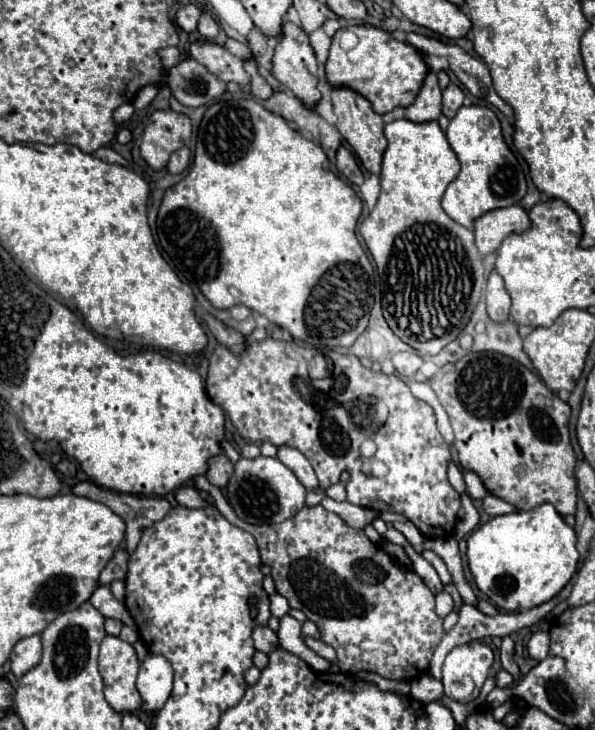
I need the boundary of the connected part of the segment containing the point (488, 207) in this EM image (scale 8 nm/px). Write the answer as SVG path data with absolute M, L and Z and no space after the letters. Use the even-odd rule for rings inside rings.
M484 105L462 107L450 121L446 137L462 165L458 177L448 185L442 197L442 209L456 223L474 231L474 221L484 213L520 203L526 195L526 179L518 159L502 139L500 121L492 109Z

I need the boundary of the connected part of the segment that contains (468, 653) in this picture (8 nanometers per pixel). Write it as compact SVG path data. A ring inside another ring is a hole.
M474 641L452 649L442 667L444 695L460 703L476 699L490 675L492 663L494 653L484 643Z

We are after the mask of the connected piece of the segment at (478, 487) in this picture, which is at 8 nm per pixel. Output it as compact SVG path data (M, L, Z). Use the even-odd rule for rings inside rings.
M464 471L464 483L466 483L466 493L470 495L470 499L484 499L488 495L480 477L472 471Z

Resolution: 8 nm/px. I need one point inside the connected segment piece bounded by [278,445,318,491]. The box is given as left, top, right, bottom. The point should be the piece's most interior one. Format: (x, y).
(292, 458)

